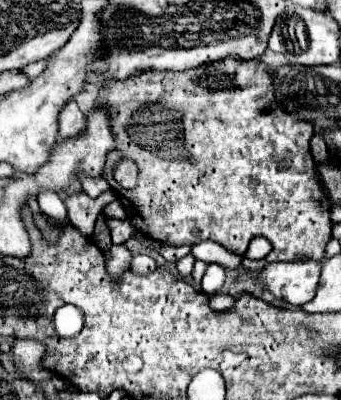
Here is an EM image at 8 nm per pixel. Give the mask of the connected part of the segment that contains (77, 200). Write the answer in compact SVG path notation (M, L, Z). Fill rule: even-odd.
M85 192L69 196L69 198L65 200L65 206L67 206L67 212L69 212L71 224L73 224L77 230L81 230L81 234L91 236L97 216L103 212L105 204L109 204L113 198L115 198L113 192L105 192L105 194L101 194L101 196L95 198L95 200L89 198Z

